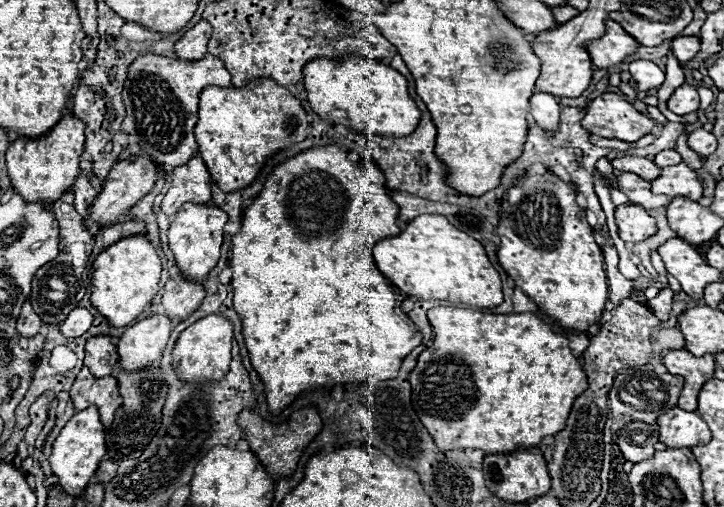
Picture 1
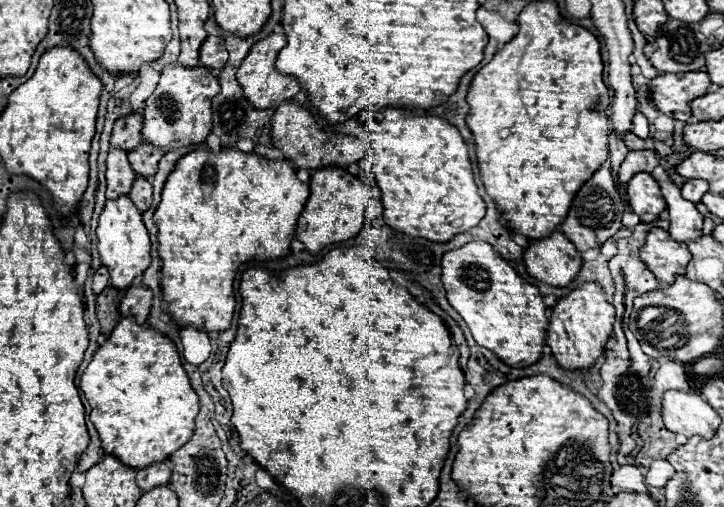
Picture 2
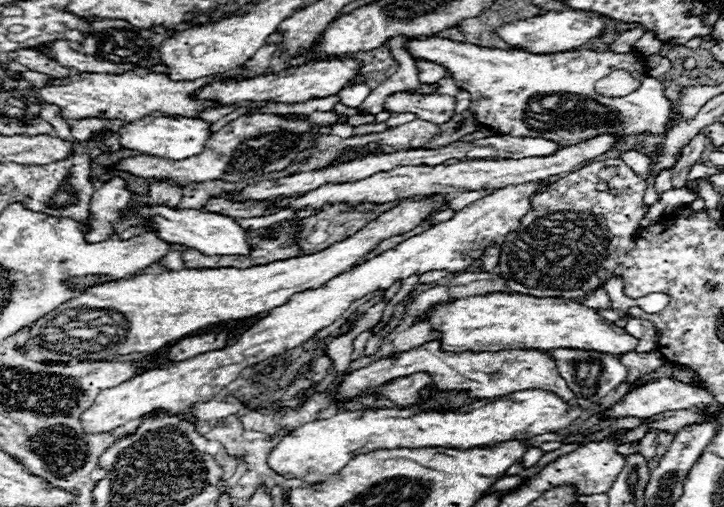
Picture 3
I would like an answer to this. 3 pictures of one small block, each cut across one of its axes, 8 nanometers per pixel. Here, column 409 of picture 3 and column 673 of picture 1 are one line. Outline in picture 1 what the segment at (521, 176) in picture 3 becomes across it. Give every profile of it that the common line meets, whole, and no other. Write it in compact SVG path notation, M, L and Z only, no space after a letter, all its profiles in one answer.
M684 162L678 166L668 166L662 170L662 174L652 180L654 194L666 194L670 198L674 196L686 196L694 202L702 198L702 184L696 178L696 172L690 170Z

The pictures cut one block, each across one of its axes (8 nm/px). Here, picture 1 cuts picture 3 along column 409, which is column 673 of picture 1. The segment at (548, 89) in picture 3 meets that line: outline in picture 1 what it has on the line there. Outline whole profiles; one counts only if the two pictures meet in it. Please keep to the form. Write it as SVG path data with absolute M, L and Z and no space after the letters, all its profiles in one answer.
M682 36L682 38L674 38L672 40L672 52L676 54L676 58L684 64L690 62L700 50L700 38L698 36Z

